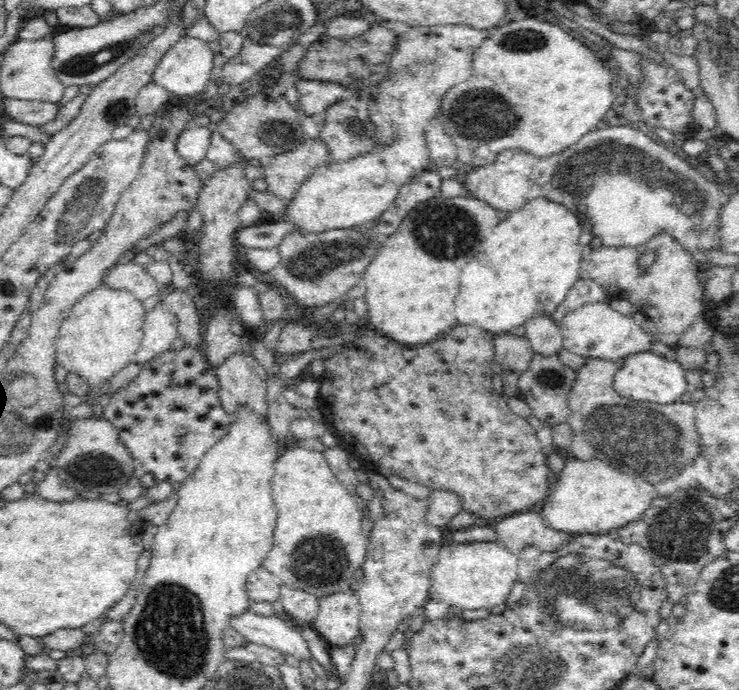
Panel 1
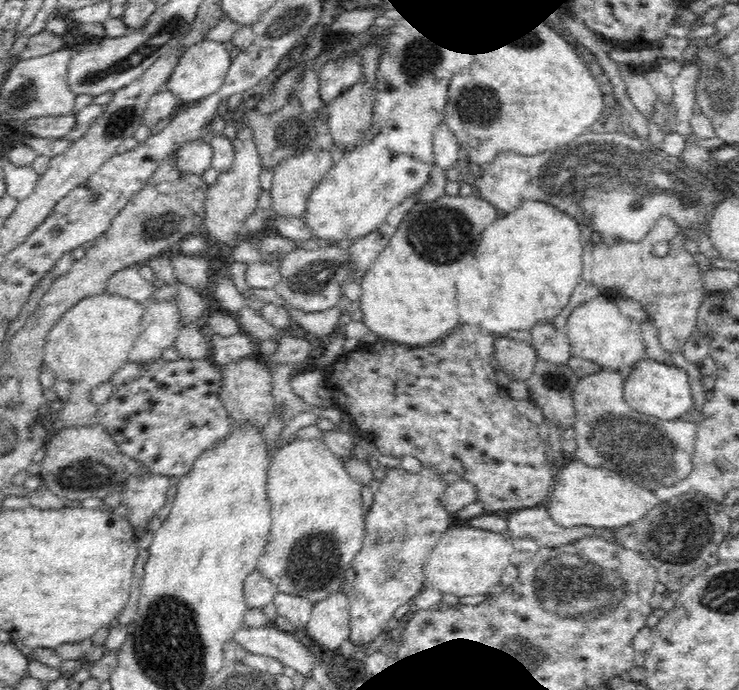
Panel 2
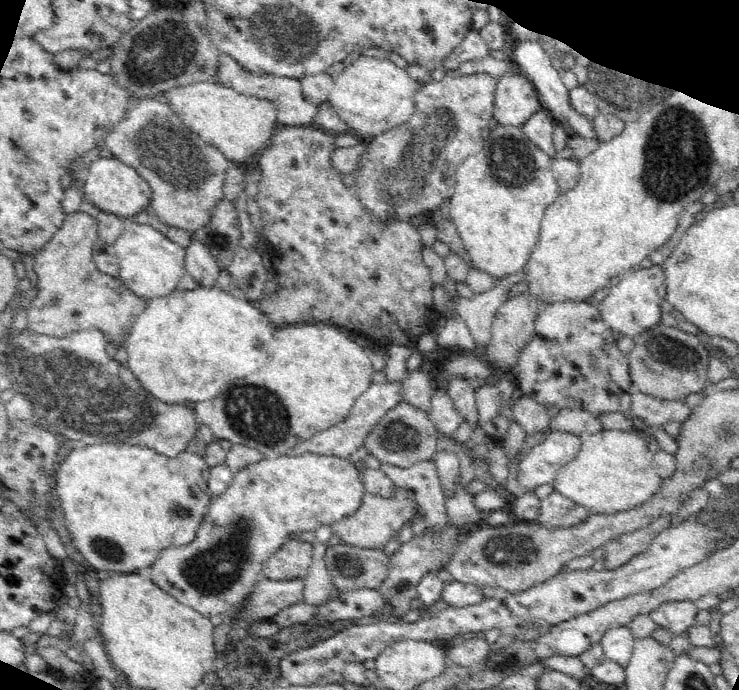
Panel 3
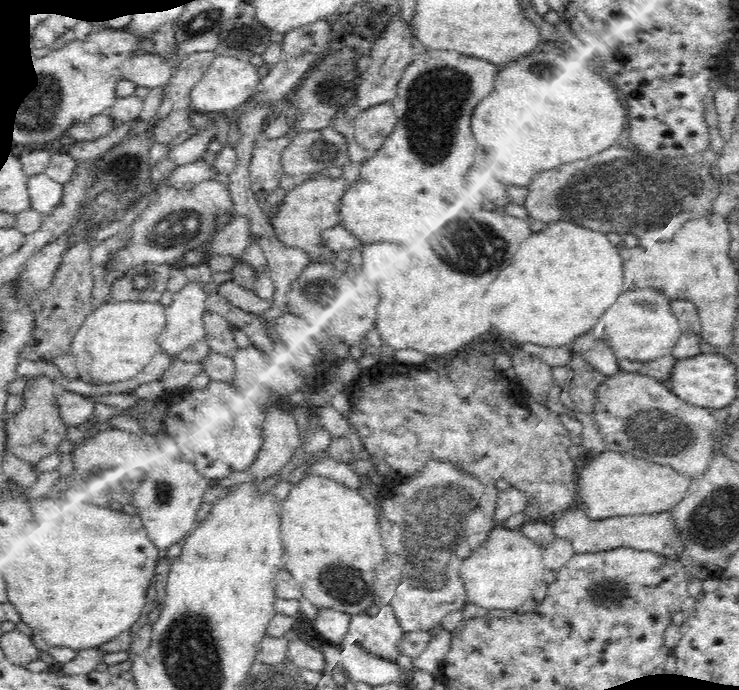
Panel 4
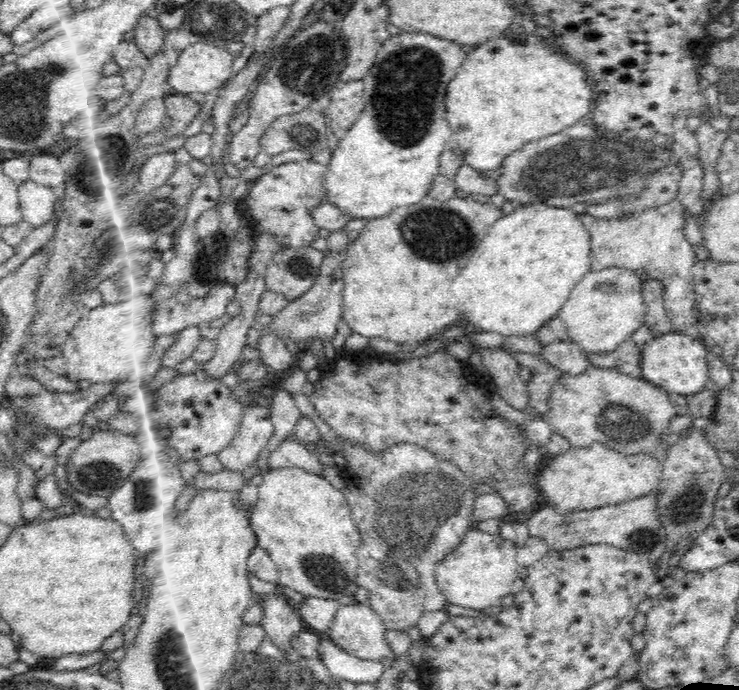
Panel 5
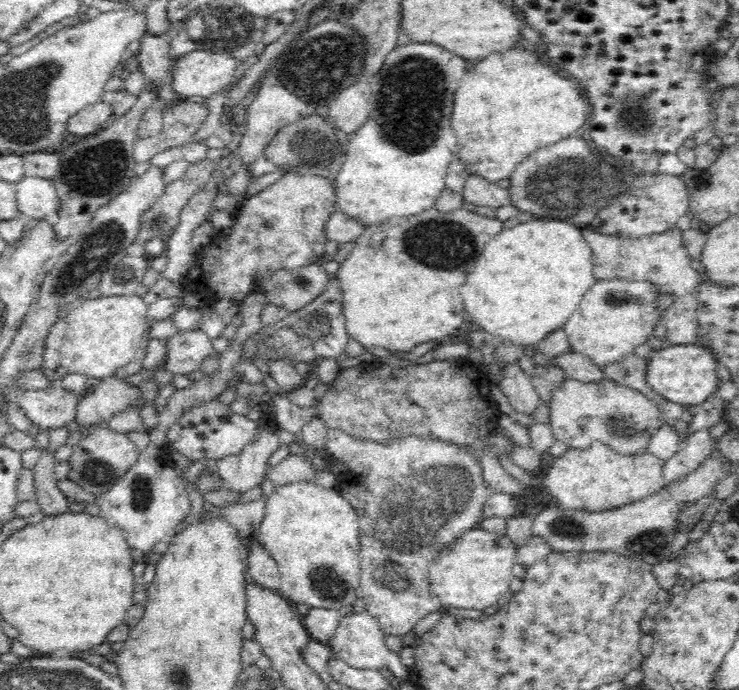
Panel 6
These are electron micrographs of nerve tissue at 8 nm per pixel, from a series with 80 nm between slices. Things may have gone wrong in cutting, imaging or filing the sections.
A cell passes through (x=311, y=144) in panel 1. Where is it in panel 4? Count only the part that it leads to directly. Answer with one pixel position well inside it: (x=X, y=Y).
(x=312, y=208)

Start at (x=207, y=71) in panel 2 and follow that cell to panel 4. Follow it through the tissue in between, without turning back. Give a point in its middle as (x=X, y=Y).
(x=230, y=82)

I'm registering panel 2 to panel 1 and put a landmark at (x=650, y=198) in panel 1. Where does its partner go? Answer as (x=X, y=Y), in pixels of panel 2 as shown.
(x=649, y=199)

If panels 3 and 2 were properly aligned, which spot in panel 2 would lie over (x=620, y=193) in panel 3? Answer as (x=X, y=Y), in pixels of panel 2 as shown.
(x=204, y=595)

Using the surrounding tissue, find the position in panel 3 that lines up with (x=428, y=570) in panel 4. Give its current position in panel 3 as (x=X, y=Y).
(x=441, y=126)

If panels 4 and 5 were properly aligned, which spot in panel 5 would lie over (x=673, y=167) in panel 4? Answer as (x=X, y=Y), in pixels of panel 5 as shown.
(x=645, y=138)

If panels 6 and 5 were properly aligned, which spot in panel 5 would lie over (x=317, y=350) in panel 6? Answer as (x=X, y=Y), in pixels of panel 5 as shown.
(x=311, y=339)

